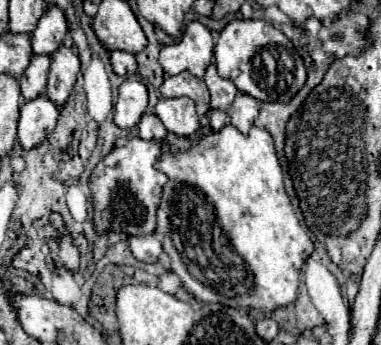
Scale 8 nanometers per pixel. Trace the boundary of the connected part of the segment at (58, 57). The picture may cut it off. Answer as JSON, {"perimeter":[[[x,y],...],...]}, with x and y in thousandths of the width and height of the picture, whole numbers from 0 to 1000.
{"perimeter":[[[163,130],[142,159],[131,183],[131,217],[126,217],[126,281],[163,310],[199,241],[199,212],[210,206],[210,171],[194,154],[189,136]]]}

